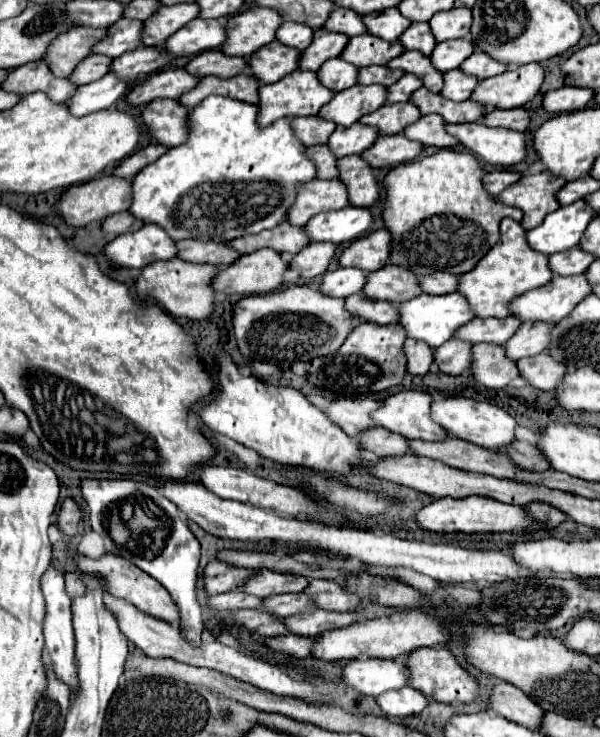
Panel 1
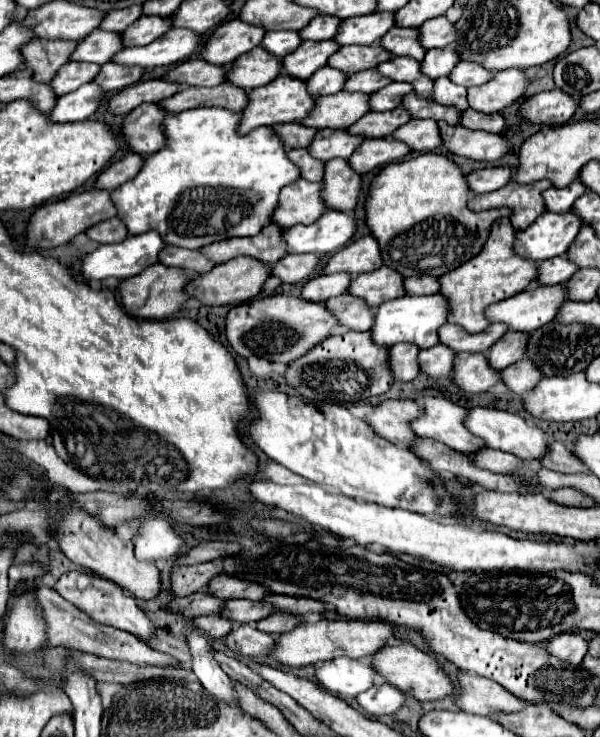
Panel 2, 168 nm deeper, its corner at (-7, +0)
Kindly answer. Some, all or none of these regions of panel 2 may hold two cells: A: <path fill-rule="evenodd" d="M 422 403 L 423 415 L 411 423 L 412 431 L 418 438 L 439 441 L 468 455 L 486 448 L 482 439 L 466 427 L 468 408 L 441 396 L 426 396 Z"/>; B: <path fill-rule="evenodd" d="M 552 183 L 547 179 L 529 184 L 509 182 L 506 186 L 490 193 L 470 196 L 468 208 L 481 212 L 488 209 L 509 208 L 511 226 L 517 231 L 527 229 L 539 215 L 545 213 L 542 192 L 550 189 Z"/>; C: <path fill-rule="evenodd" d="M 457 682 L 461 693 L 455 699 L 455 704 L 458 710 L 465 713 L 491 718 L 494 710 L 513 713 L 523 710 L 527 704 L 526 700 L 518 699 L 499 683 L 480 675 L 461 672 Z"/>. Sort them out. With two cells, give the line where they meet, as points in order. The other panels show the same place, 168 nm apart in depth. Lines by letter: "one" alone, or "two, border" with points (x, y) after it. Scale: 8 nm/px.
A: one
B: one
C: one

